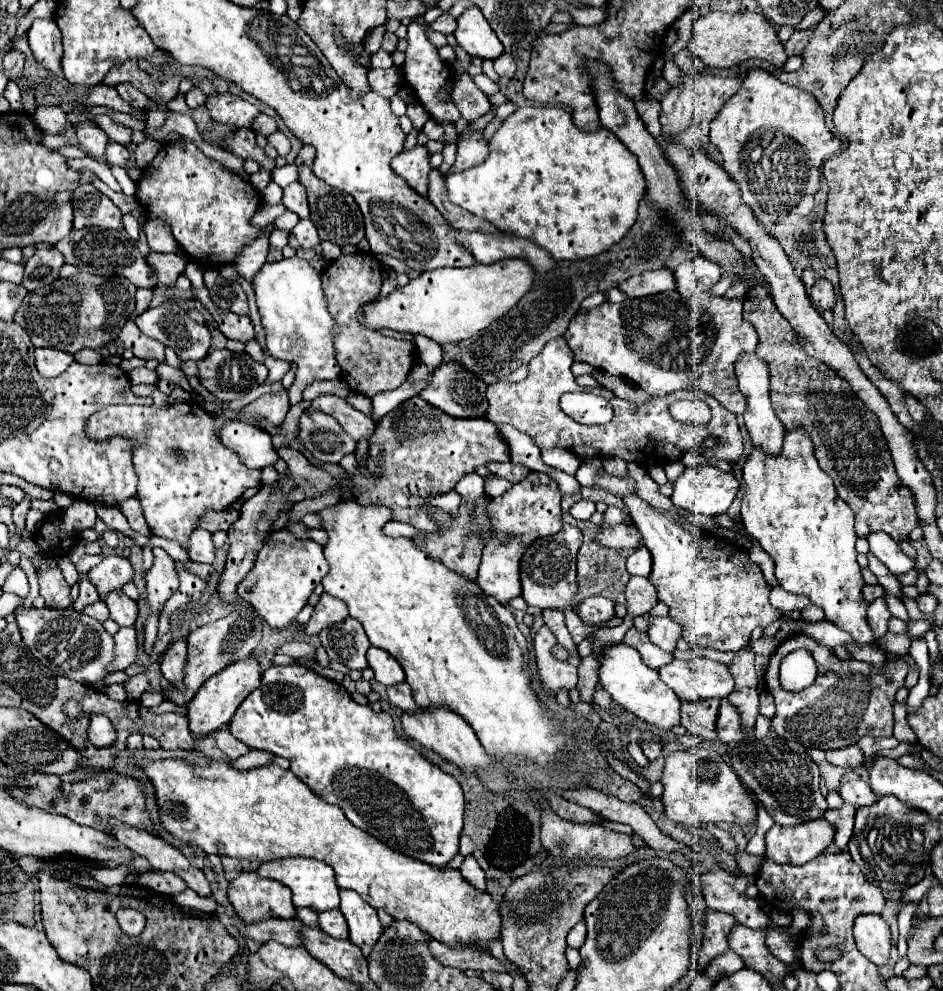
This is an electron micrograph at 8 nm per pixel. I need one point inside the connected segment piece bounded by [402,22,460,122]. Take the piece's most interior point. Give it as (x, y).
(425, 74)

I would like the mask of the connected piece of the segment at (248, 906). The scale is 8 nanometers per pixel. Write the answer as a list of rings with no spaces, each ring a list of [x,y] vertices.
[[[242,870],[228,886],[228,900],[246,922],[268,918],[294,918],[296,908],[288,888],[272,878],[258,876],[256,870]]]

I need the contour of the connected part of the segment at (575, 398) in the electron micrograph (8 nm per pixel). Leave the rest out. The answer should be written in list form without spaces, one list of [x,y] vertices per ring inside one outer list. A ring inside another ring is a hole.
[[[567,392],[559,401],[562,409],[570,409],[570,416],[580,424],[606,424],[612,420],[614,410],[610,402],[592,392]]]

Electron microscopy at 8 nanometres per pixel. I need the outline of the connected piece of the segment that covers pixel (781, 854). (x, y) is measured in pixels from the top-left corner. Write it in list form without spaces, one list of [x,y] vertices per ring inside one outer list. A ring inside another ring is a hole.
[[[814,820],[814,824],[778,826],[774,824],[766,834],[766,858],[778,864],[800,866],[820,856],[828,844],[832,844],[832,826],[826,820]]]

